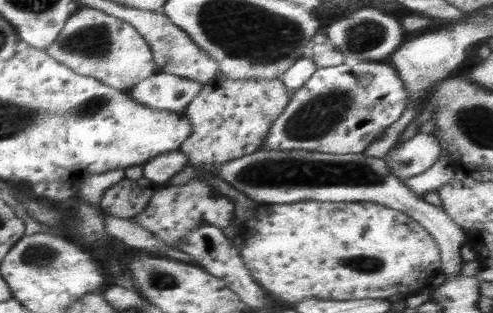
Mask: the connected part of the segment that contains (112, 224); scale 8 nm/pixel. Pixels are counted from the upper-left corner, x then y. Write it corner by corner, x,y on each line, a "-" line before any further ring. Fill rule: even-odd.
105,214
103,219
105,232
121,241
129,249
131,248
147,248
149,250
161,251
172,259
194,263
189,254
177,250
172,245
165,244
155,234
150,233
145,227
139,226
132,218
117,218

